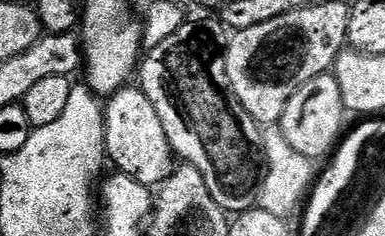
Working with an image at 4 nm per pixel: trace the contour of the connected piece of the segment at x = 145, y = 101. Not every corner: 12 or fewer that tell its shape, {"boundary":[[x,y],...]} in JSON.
{"boundary":[[126,86],[104,105],[106,157],[158,187],[175,167],[155,106]]}

